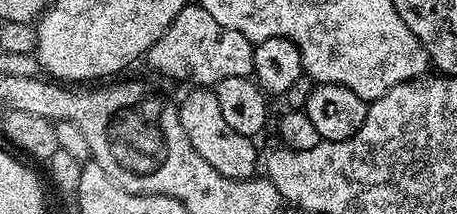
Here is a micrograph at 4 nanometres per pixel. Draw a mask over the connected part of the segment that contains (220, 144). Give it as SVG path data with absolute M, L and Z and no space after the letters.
M194 86L189 90L191 92L182 101L177 101L176 107L180 126L184 126L184 134L188 134L188 142L192 142L192 150L196 150L196 154L200 154L200 158L204 158L204 162L208 162L208 166L212 166L212 170L224 174L224 178L250 179L256 172L254 163L257 160L259 163L260 160L260 152L258 156L257 150L254 149L255 141L244 134L236 134L236 130L232 130L232 126L228 126L228 122L220 111L220 102L216 102L216 94L213 90L206 86Z

